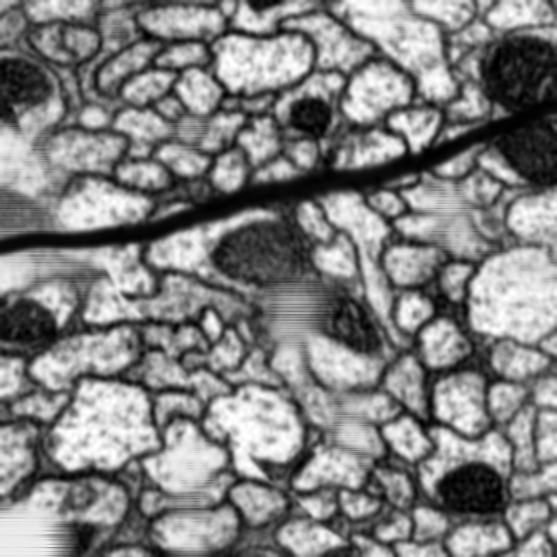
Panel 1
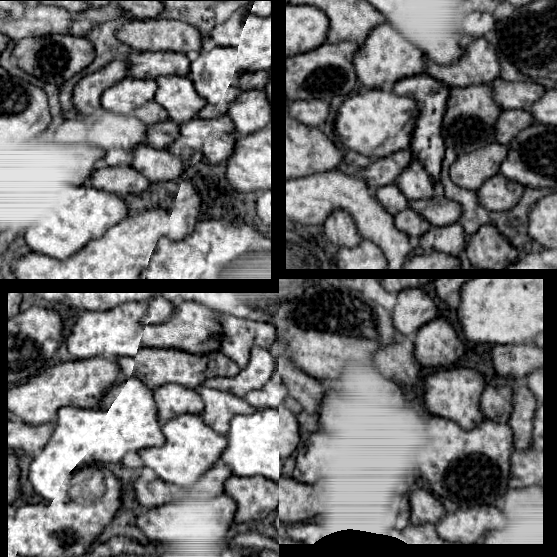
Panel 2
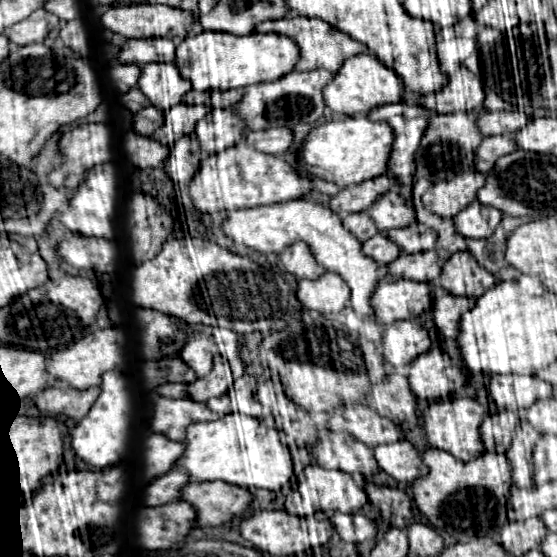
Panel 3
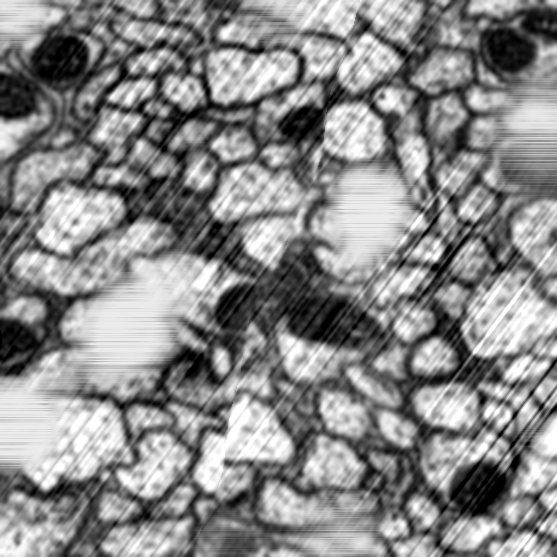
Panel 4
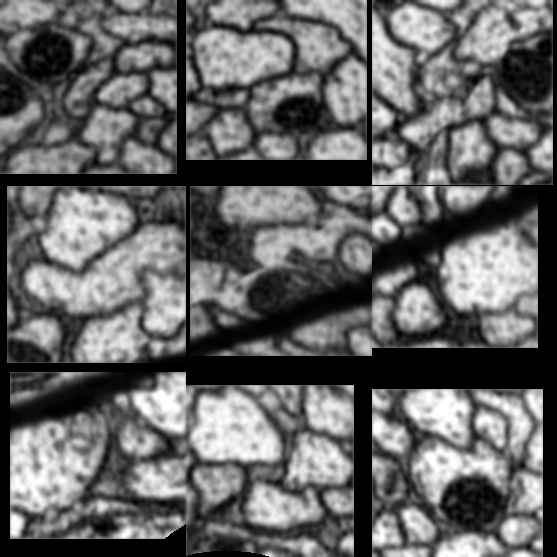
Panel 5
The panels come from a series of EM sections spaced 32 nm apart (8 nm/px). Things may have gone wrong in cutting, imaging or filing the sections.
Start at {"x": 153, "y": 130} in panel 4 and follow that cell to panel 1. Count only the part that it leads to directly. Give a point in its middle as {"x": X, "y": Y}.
{"x": 188, "y": 130}

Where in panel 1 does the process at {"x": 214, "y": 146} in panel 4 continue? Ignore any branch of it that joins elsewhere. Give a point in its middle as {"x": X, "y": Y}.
{"x": 262, "y": 138}

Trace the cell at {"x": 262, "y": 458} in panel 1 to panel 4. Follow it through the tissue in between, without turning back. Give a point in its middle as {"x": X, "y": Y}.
{"x": 240, "y": 428}

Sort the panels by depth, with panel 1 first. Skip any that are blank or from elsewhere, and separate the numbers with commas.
1, 3, 2, 5, 4

